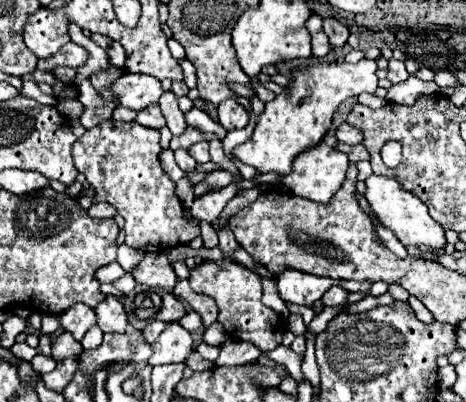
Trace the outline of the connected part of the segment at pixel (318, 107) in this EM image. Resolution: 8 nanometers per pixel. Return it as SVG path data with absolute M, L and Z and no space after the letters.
M363 58L357 64L315 62L291 70L289 88L279 96L275 96L273 102L265 104L265 110L257 120L253 136L245 144L233 148L233 156L245 164L251 164L255 170L261 170L263 174L267 172L289 174L293 160L323 140L323 136L331 128L333 114L343 100L359 96L361 92L377 90L375 70L377 70L375 60L367 58Z

